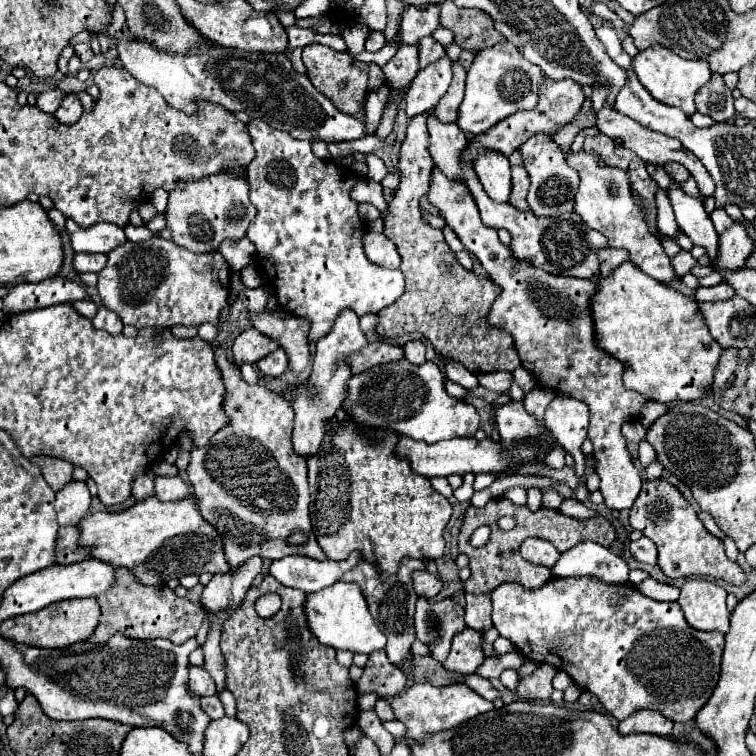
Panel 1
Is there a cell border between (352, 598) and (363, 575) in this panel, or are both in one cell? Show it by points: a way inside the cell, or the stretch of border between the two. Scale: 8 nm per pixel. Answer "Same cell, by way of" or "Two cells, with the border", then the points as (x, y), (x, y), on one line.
Two cells, with the border (342, 579), (345, 582), (357, 583), (357, 586), (362, 590), (362, 595), (366, 598), (372, 617), (387, 637), (385, 650)

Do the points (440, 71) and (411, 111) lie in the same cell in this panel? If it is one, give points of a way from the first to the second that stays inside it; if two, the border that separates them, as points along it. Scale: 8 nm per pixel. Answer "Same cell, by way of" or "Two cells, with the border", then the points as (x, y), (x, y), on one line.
Same cell, by way of (446, 77), (422, 104)

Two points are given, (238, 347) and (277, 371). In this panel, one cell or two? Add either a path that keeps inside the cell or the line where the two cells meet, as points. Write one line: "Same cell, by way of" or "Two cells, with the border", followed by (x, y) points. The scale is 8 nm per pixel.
Two cells, with the border (257, 364), (257, 362), (260, 359), (263, 359), (264, 357), (266, 357), (266, 355), (269, 355), (270, 353), (273, 353), (276, 349), (280, 348)

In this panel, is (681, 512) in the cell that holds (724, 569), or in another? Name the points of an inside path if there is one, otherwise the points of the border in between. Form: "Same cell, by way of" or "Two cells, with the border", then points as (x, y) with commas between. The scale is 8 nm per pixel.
Same cell, by way of (707, 568), (695, 555)

